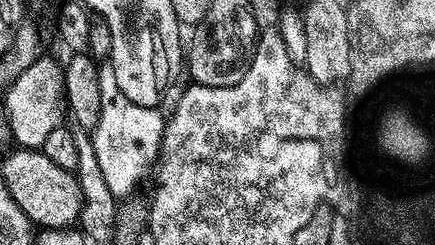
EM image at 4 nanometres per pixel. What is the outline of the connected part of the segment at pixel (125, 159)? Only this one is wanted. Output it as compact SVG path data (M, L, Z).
M111 64L101 65L99 69L102 110L96 126L91 127L90 133L107 187L116 198L125 200L135 192L136 185L147 174L149 177L150 171L155 167L166 118L163 113L159 114L161 111L155 106L134 104L134 100L130 100L126 92L118 88L118 80L114 76L114 68Z

